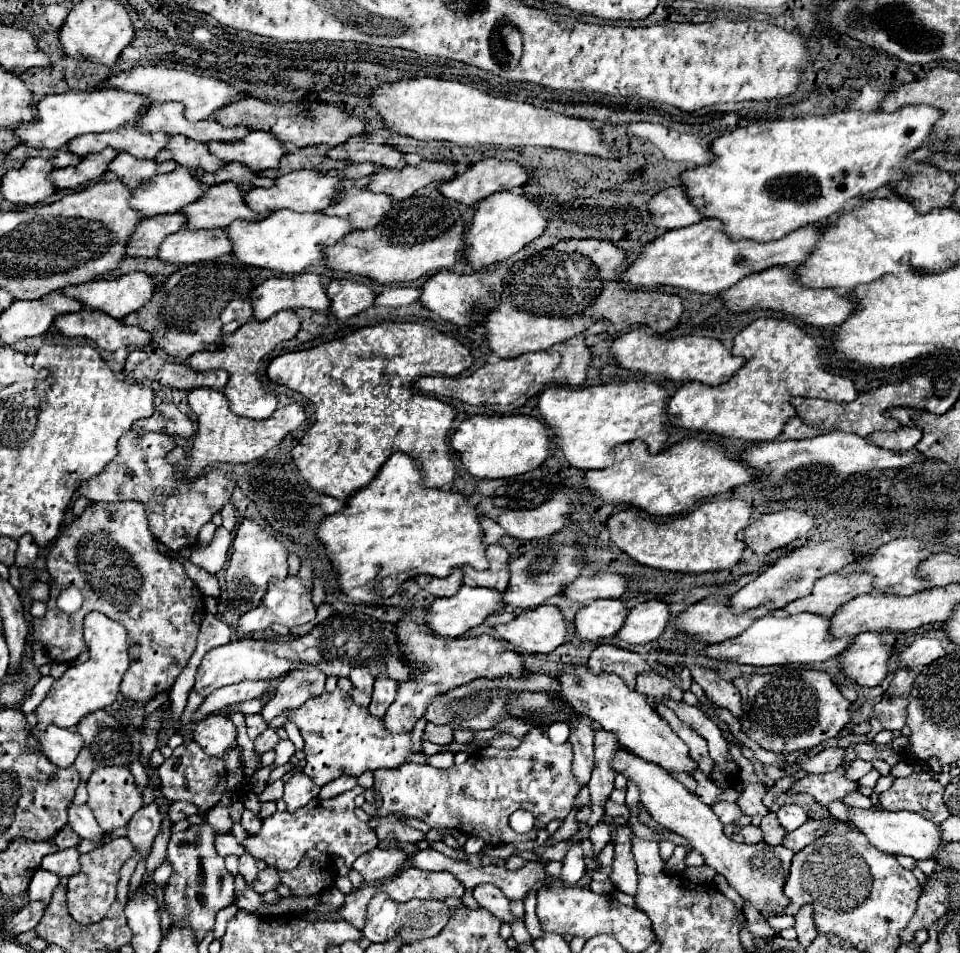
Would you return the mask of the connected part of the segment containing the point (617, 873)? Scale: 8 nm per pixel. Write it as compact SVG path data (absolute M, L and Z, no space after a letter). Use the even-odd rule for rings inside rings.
M625 824L617 828L617 844L615 844L615 858L611 864L611 882L617 890L635 896L637 892L638 874L633 860L633 830Z

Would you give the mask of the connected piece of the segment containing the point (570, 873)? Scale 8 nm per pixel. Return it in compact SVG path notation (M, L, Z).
M575 842L565 860L563 860L563 870L561 872L567 872L567 884L577 884L583 874L585 874L585 862L583 862L583 850L581 850L581 844Z

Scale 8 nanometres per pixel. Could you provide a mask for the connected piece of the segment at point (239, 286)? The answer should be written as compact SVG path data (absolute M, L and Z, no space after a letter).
M201 262L191 264L167 280L163 280L147 306L125 316L125 326L137 326L153 336L153 342L169 356L187 360L199 350L213 350L219 346L223 334L235 332L245 322L253 320L253 308L249 300L251 292L249 268L227 262Z

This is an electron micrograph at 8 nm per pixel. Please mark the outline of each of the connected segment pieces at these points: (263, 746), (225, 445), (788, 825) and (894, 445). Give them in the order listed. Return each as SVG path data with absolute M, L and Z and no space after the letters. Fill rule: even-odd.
M267 728L263 734L259 734L259 736L255 738L255 752L257 752L257 754L263 754L263 752L267 752L267 750L273 750L277 742L279 742L277 732L271 730L271 728Z
M195 388L189 392L187 404L197 416L197 432L193 438L193 446L189 450L189 466L185 468L185 478L197 478L207 466L217 462L229 462L229 464L245 464L255 458L261 458L267 450L277 446L285 434L299 428L305 420L305 410L301 404L289 404L283 408L277 408L271 418L267 420L245 420L229 412L225 394L211 390L211 388Z
M781 806L777 810L777 818L779 818L779 824L785 828L785 830L797 830L805 820L807 820L807 814L801 810L801 806Z
M897 428L893 432L873 432L869 436L869 440L885 450L891 452L907 452L911 448L915 448L915 444L921 440L921 432L917 428Z

